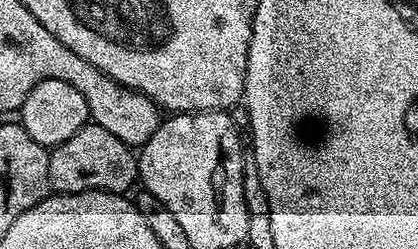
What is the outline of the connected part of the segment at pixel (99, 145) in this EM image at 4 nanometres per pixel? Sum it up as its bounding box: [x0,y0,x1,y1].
[48,122,138,195]

